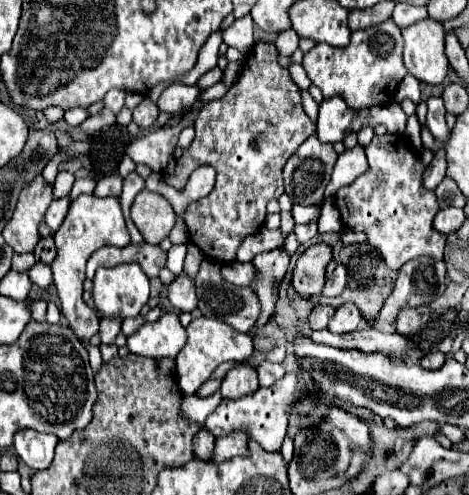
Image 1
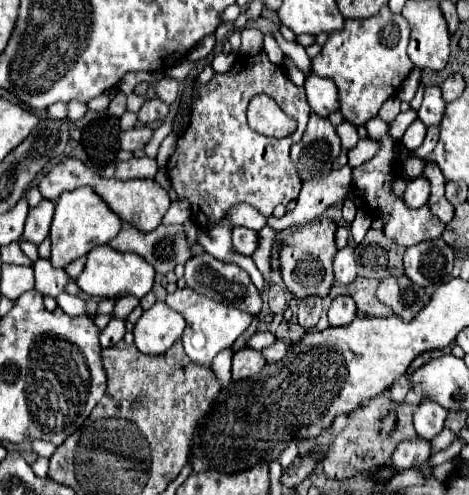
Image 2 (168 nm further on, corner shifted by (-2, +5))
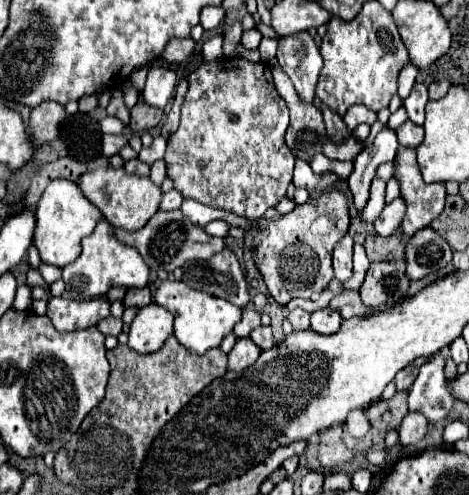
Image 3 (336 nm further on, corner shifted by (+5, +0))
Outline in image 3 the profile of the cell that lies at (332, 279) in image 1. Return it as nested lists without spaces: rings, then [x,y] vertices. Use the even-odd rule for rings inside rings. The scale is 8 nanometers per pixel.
[[[344,235],[344,239],[336,245],[332,261],[334,261],[334,273],[338,281],[346,281],[352,275],[352,237]]]

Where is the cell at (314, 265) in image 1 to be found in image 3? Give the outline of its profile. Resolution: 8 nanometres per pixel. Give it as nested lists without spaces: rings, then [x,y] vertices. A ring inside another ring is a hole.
[[[340,191],[312,195],[308,203],[296,205],[292,213],[278,219],[266,219],[252,239],[254,263],[278,305],[288,305],[292,299],[310,299],[314,291],[322,291],[334,279],[332,249],[348,233],[348,199]]]

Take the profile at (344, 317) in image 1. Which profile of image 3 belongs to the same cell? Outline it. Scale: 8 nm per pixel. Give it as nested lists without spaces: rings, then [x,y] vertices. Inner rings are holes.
[[[332,307],[318,309],[310,317],[310,329],[316,331],[316,333],[320,333],[320,335],[332,335],[332,333],[336,333],[340,329],[340,323],[342,323],[342,317]]]

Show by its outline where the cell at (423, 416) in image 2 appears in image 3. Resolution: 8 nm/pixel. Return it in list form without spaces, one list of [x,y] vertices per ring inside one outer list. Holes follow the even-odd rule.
[[[438,351],[428,363],[420,367],[420,373],[410,387],[408,397],[408,409],[422,413],[428,421],[442,421],[448,417],[448,411],[452,409],[452,395],[448,393],[446,385],[446,367],[448,353]]]

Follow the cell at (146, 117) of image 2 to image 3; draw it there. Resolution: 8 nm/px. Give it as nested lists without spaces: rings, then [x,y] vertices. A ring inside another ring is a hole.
[[[138,101],[138,103],[132,107],[130,113],[132,113],[130,129],[134,129],[134,131],[152,129],[152,127],[156,127],[156,125],[162,121],[162,117],[164,117],[162,109],[156,109],[156,107],[152,107],[152,105],[144,103],[144,101]]]

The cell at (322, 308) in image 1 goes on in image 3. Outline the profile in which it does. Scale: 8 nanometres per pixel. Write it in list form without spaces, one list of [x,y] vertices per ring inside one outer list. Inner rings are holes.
[[[300,307],[292,309],[292,311],[288,313],[288,317],[286,317],[286,319],[292,323],[294,331],[310,329],[310,313],[308,313],[308,311],[304,311],[304,309],[300,309]]]

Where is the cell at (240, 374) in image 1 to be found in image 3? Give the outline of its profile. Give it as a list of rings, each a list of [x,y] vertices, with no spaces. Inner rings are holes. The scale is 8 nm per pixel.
[[[242,337],[236,341],[234,349],[228,353],[228,369],[230,371],[242,371],[250,367],[260,355],[258,345],[250,337]]]

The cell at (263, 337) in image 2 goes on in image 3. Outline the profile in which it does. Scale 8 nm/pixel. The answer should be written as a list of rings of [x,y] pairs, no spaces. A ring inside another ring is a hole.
[[[244,307],[240,321],[234,325],[234,333],[238,337],[246,337],[258,325],[260,325],[260,313],[256,309],[252,309],[252,307]]]

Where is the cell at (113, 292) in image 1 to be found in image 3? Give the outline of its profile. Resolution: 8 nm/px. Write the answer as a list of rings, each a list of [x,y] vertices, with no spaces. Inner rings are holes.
[[[100,219],[94,233],[82,241],[80,257],[70,265],[62,267],[62,281],[66,283],[66,297],[70,299],[102,297],[112,287],[144,287],[148,285],[148,275],[150,269],[140,257],[140,253],[136,253],[136,249],[132,249],[130,245],[120,243],[114,237],[114,227],[106,219]]]

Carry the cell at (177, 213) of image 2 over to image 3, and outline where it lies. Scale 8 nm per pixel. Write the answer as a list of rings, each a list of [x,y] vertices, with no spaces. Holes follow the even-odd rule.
[[[172,189],[172,191],[168,191],[168,193],[162,195],[160,209],[164,209],[164,211],[168,211],[168,209],[178,209],[180,203],[182,203],[182,195],[180,195],[176,189]]]

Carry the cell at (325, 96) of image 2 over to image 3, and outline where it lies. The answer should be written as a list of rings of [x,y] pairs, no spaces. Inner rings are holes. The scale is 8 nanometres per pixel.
[[[308,31],[290,33],[278,43],[278,65],[292,79],[302,101],[310,103],[322,69],[322,57]]]

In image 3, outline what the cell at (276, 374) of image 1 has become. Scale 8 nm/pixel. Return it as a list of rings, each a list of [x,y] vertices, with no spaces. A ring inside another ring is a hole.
[[[260,325],[260,327],[256,327],[256,329],[250,333],[250,337],[252,337],[252,341],[254,341],[262,351],[266,351],[266,349],[272,349],[272,347],[274,347],[270,325]]]

